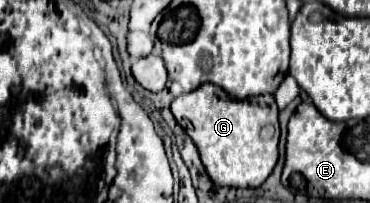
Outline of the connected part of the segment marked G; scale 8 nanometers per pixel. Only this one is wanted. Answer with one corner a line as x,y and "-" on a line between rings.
205,83
191,93
179,95
171,103
171,113
177,123
185,129
185,133
193,139
199,149
201,161
207,169
207,175
215,185
227,187
259,187
273,171
277,163
277,143
279,143
279,121
277,121
277,105
273,97
271,103
259,105
255,99
237,99
223,91
213,83

